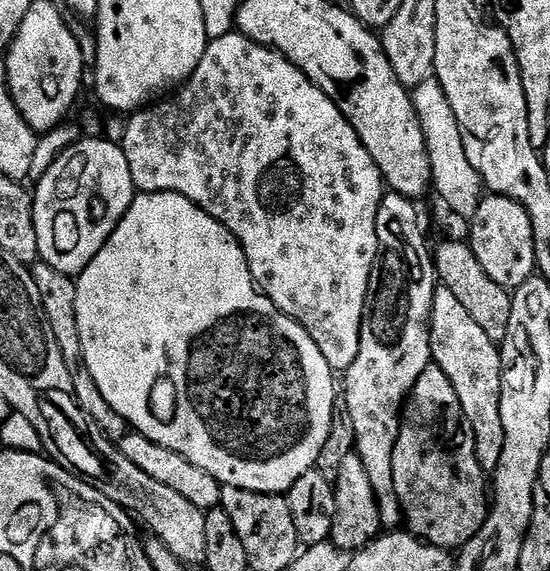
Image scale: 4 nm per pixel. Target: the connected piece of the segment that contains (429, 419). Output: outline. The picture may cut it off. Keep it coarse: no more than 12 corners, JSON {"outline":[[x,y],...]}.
{"outline":[[442,369],[402,409],[394,490],[407,531],[459,550],[490,488]]}

